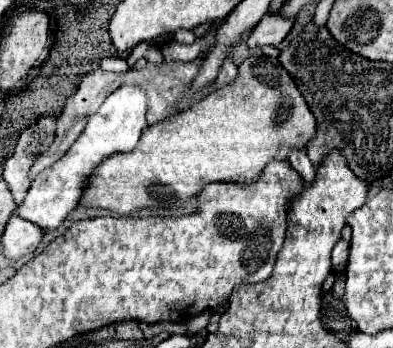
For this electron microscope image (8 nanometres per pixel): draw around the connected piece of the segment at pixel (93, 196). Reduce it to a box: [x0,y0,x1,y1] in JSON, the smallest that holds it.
[80,58,316,216]

